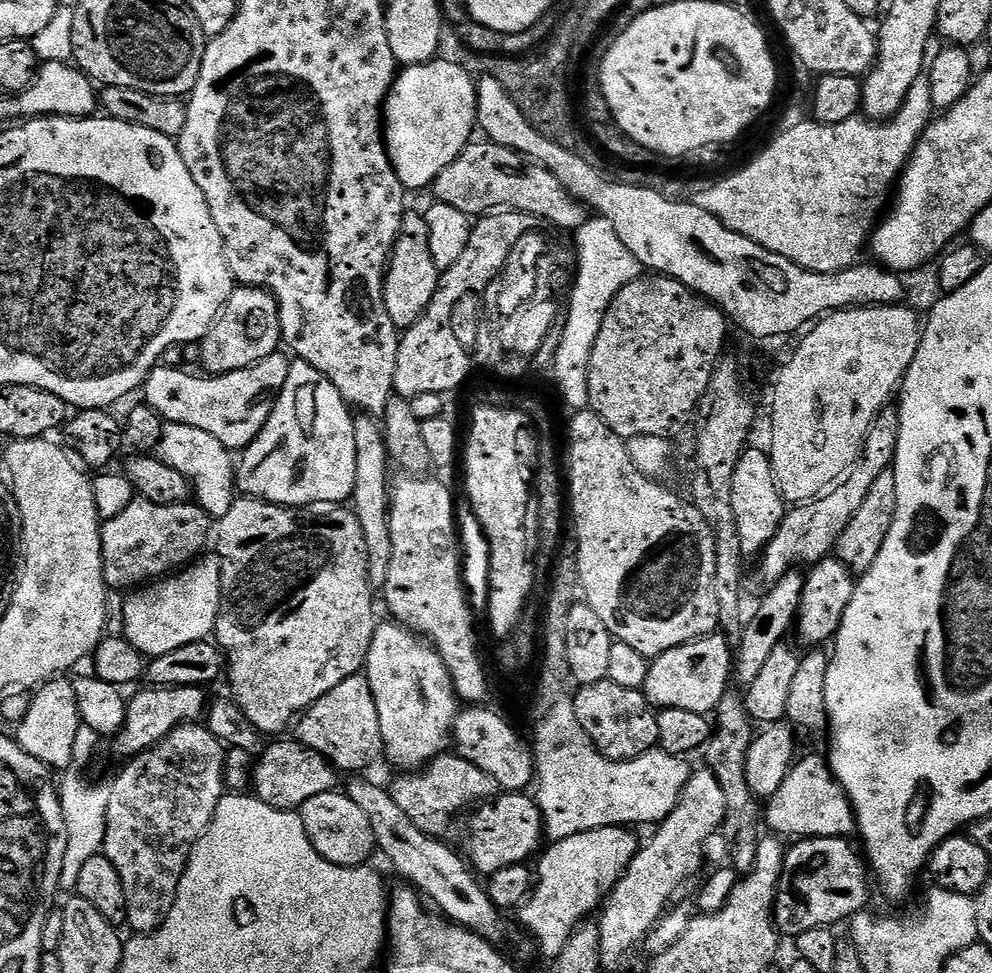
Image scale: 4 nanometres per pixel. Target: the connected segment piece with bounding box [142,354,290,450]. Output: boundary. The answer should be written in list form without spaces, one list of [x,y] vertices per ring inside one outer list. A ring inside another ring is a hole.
[[[277,354],[249,368],[234,370],[225,376],[208,376],[204,380],[183,372],[180,366],[157,366],[142,385],[142,400],[167,423],[198,426],[198,430],[214,434],[222,446],[243,450],[258,438],[262,426],[266,426],[277,396],[282,386],[286,386],[289,363],[287,355]]]

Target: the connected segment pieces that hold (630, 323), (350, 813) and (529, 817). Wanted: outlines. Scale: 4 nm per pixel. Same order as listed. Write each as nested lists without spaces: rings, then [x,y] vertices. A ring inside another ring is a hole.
[[[644,274],[640,279],[630,282],[622,291],[620,291],[610,302],[606,314],[602,318],[602,330],[598,330],[598,338],[594,342],[594,350],[590,354],[590,398],[588,399],[588,408],[597,412],[614,430],[614,434],[625,438],[639,438],[641,436],[666,436],[676,438],[676,435],[687,426],[693,423],[700,407],[700,399],[706,394],[706,390],[712,381],[712,375],[716,373],[716,366],[725,355],[724,343],[728,340],[728,326],[730,320],[719,307],[711,300],[700,296],[699,293],[692,291],[674,277],[659,274]]]
[[[333,790],[310,798],[298,810],[298,815],[303,820],[303,828],[311,845],[322,858],[334,865],[343,868],[363,867],[372,852],[374,854],[377,849],[370,818],[343,791]]]
[[[510,792],[497,795],[481,803],[468,818],[463,851],[469,865],[485,877],[492,876],[498,870],[506,870],[506,866],[528,864],[531,856],[535,857],[541,851],[546,840],[543,814],[537,801],[528,794]]]

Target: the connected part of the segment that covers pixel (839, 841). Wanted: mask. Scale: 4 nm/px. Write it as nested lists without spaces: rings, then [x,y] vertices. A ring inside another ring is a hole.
[[[809,836],[797,839],[793,843],[796,845],[793,848],[791,845],[785,851],[784,869],[780,885],[776,887],[774,909],[777,929],[785,937],[795,938],[815,928],[832,928],[843,920],[851,921],[869,907],[873,884],[870,868],[861,853],[852,849],[852,842],[842,836]]]

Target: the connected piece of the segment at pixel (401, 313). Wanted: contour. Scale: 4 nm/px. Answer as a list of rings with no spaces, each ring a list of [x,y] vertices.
[[[405,211],[400,233],[392,248],[392,259],[388,261],[388,270],[384,273],[386,314],[390,314],[396,328],[413,328],[423,318],[438,290],[441,275],[441,269],[434,262],[434,254],[430,254],[430,226],[426,226],[426,218],[419,211]]]

